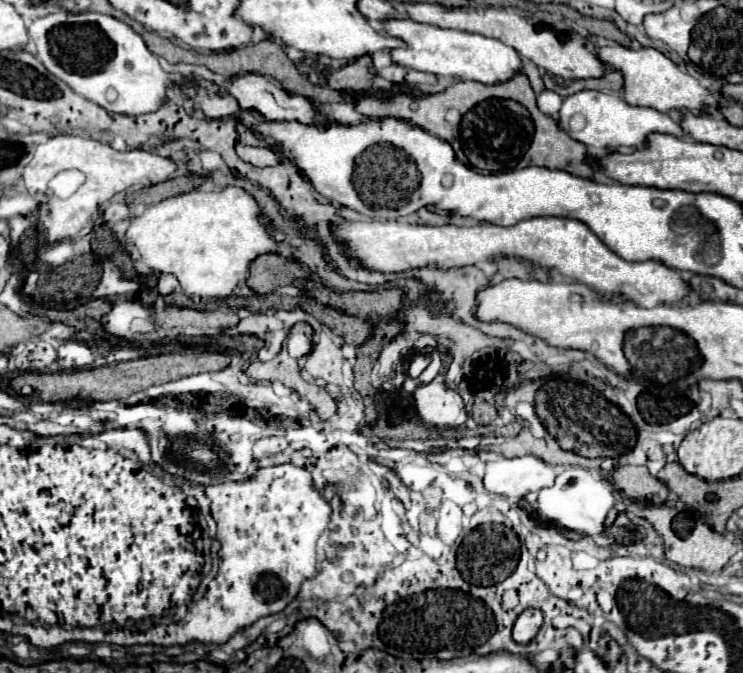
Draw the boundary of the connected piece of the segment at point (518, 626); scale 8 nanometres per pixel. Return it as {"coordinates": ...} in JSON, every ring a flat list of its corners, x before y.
{"coordinates":[[528,608,516,618,512,638,520,644,528,644,538,634,540,626,542,626,542,612,534,610,534,608]]}

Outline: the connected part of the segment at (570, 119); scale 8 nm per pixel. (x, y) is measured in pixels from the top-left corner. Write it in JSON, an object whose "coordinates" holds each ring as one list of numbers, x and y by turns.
{"coordinates":[[584,90,568,96,562,104,558,122,560,122,560,128,566,130,574,140,590,148,620,148,620,146,644,148,648,136,654,132,686,138,686,132,682,130,682,126,676,120,672,120,668,114,662,114,654,108,630,106,616,94,592,92,592,90]]}

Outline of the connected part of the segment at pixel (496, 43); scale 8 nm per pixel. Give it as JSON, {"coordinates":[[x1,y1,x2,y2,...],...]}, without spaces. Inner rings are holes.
{"coordinates":[[388,20,384,22,384,28,388,34,406,42,406,48,396,48,390,52,392,60,400,66,410,66,414,70,432,72,438,76,452,76,456,80,478,80,482,84,502,84,502,80,510,80,514,72,524,70,522,56,512,46,496,38,456,28,438,28,414,20]]}

